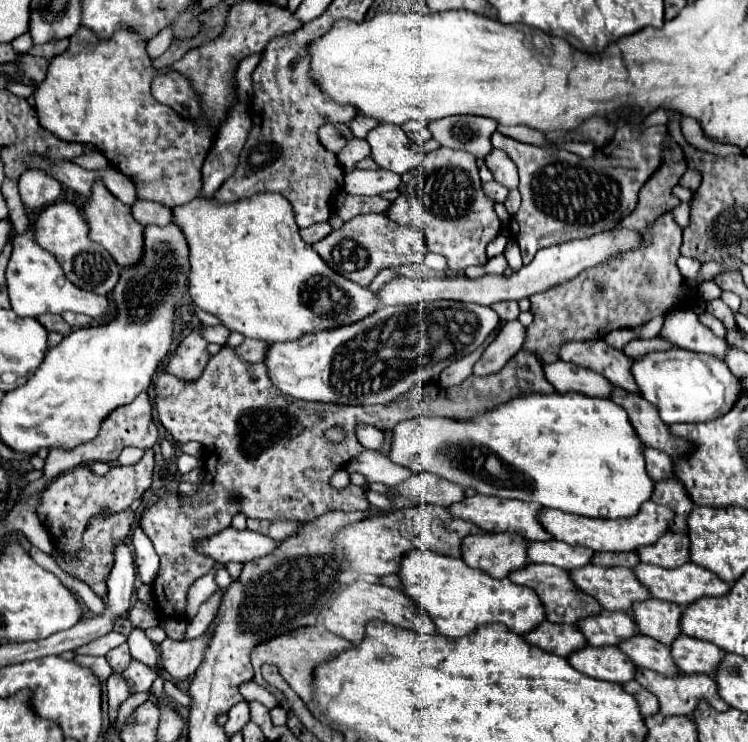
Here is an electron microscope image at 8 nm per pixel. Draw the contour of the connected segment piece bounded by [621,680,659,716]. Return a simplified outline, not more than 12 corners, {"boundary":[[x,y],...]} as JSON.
{"boundary":[[635,680],[621,686],[637,700],[643,716],[659,712],[659,702]]}

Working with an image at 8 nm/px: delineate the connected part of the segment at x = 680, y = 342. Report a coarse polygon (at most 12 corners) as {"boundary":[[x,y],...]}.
{"boundary":[[693,310],[671,312],[659,338],[725,360],[727,340]]}

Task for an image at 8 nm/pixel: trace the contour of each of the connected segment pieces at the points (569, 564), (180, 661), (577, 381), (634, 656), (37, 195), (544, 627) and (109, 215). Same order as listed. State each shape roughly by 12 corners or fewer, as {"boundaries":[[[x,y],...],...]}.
{"boundaries":[[[561,540],[529,542],[529,562],[573,570],[593,550]],[[209,630],[195,640],[168,637],[159,646],[163,668],[177,680],[203,662]],[[563,360],[543,372],[557,392],[609,398],[601,374]],[[635,634],[619,642],[641,668],[659,674],[679,672],[669,646]],[[45,172],[19,178],[23,206],[37,214],[59,200],[61,184]],[[543,620],[525,640],[545,652],[567,658],[585,646],[571,624]],[[101,178],[85,198],[89,238],[119,266],[143,252],[143,226]]]}

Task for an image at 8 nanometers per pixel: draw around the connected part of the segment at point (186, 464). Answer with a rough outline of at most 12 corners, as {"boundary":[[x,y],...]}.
{"boundary":[[191,454],[177,458],[177,470],[181,474],[199,468],[199,460]]}

